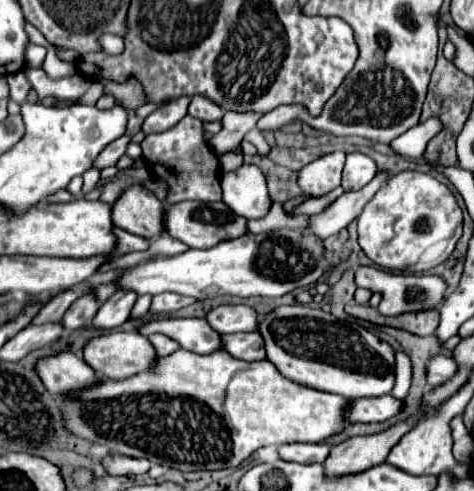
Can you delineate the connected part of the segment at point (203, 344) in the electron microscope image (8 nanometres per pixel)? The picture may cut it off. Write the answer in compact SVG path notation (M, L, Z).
M154 319L142 323L138 327L138 333L142 333L144 337L162 333L174 339L182 349L202 355L222 349L220 335L206 323L206 319Z

